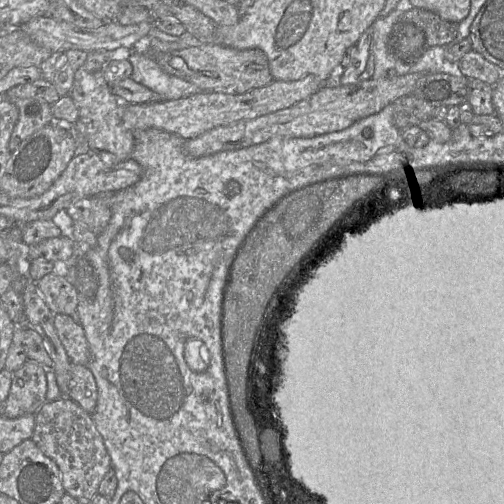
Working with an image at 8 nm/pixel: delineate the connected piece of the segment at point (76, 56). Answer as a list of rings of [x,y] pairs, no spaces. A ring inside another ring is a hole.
[[[69,49],[54,52],[39,66],[43,78],[54,85],[60,97],[70,94],[75,73],[84,66],[87,52]]]

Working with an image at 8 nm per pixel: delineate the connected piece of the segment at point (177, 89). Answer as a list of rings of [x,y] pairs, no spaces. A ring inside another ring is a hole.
[[[135,47],[126,51],[125,54],[133,67],[131,79],[151,89],[157,94],[160,100],[176,100],[202,92],[195,84],[165,72],[151,55],[141,53]]]

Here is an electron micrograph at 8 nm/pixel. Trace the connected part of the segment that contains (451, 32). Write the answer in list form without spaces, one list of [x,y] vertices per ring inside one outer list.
[[[416,7],[402,10],[400,15],[393,10],[386,17],[378,17],[373,23],[376,79],[388,78],[389,70],[395,70],[398,75],[416,73],[411,72],[411,66],[417,63],[429,48],[454,44],[458,25],[459,23],[443,20],[434,12]]]

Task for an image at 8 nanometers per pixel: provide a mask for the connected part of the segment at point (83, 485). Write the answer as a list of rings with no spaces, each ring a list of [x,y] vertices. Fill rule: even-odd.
[[[68,397],[47,401],[35,414],[35,428],[31,439],[58,466],[65,492],[80,501],[91,501],[98,494],[100,483],[112,468],[111,458],[91,414]]]

